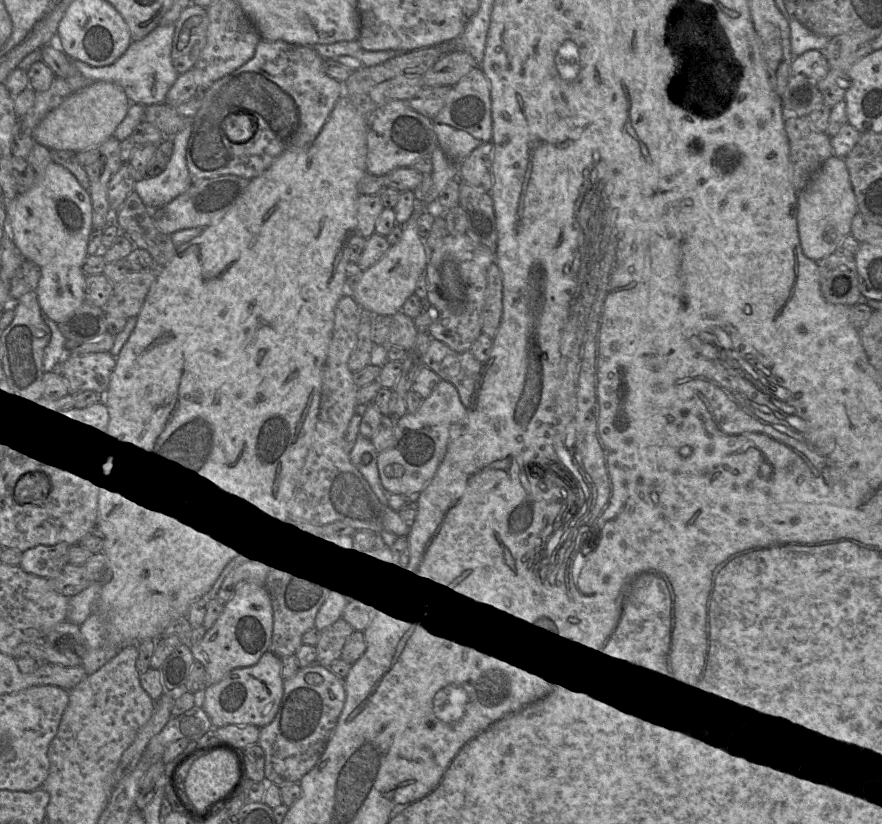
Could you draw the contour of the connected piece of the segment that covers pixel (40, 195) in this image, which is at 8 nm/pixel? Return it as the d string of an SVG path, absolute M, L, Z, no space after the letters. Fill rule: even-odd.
M51 162L45 170L36 175L32 187L23 194L18 194L14 199L6 202L6 218L4 222L4 234L9 235L15 246L20 250L25 259L35 263L40 270L40 279L35 289L36 297L43 314L53 320L55 323L62 322L69 314L75 311L85 301L85 274L82 271L82 265L87 254L87 241L92 229L92 206L88 190L84 189L75 176L65 167Z

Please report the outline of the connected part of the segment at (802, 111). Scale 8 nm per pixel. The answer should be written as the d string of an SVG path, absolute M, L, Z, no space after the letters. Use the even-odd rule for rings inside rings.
M817 49L793 58L786 90L781 97L785 116L808 116L823 104L819 82L829 69L826 57Z

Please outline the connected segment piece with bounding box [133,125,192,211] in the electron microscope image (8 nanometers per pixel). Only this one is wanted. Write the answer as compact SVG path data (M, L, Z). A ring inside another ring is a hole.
M187 125L172 137L173 151L160 174L134 182L133 191L150 211L171 202L192 185L186 162L186 147L191 130L191 125Z

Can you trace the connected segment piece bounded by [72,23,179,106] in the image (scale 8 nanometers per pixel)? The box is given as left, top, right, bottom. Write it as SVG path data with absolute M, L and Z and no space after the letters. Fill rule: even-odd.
M175 23L158 25L147 36L131 41L124 54L108 66L94 67L72 60L79 72L90 81L106 81L119 85L131 103L150 106L165 101L166 94L178 77L171 59Z

